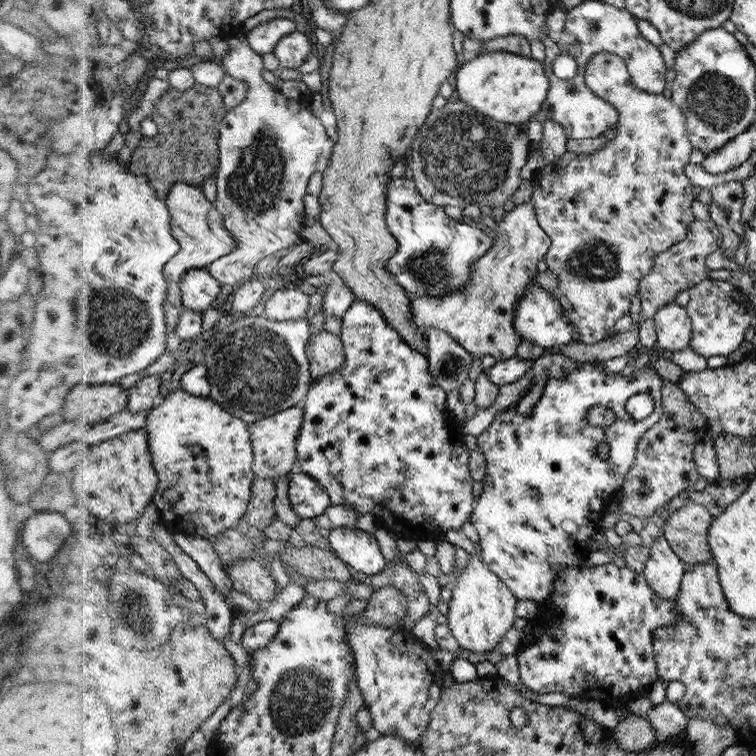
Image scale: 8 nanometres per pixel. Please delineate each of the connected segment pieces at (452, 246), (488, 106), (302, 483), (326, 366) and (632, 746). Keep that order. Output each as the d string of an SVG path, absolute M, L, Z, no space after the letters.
M392 178L389 185L389 230L400 243L399 256L391 257L390 273L408 296L438 296L470 281L471 269L494 246L494 232L471 221L450 219L441 206L426 202L412 178Z
M488 51L466 57L462 66L458 68L455 78L456 92L458 92L460 101L478 109L478 112L493 117L493 120L522 126L525 126L534 115L538 114L538 111L542 110L542 103L546 100L549 89L544 64L522 53L506 51Z
M297 469L290 486L293 507L303 518L322 516L333 505L326 487L310 473Z
M323 328L310 337L309 357L312 361L313 380L320 379L346 363L344 342L340 336Z
M634 714L619 721L612 730L615 742L626 752L644 751L648 745L657 741L655 732L650 722Z

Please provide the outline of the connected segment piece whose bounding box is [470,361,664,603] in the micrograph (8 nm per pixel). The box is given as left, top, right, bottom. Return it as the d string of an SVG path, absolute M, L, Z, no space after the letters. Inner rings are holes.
M581 361L576 365L574 371L570 371L568 375L562 378L548 378L547 383L542 390L542 395L540 400L536 402L536 406L532 408L530 414L526 416L520 415L515 408L509 408L504 412L496 414L494 416L493 422L490 424L482 434L476 437L478 440L477 445L480 447L482 454L487 464L487 474L483 480L483 490L479 497L479 504L476 504L474 512L470 518L471 522L480 537L479 544L481 545L480 558L484 560L484 563L488 565L488 568L492 569L505 584L514 592L514 596L517 596L519 600L530 600L535 602L542 602L547 599L549 594L554 588L554 581L558 579L558 571L560 567L572 567L576 564L580 566L582 560L588 558L588 542L590 538L596 534L596 530L599 530L598 524L600 522L600 516L603 515L602 510L606 504L611 504L616 498L616 492L614 490L620 490L622 488L622 482L625 482L626 476L629 474L628 470L632 470L633 463L636 462L637 458L637 446L642 440L642 435L646 434L646 431L650 430L664 414L664 406L660 406L660 390L664 390L664 382L662 378L656 374L656 370L652 370L650 365L642 367L638 372L634 372L630 377L622 376L621 373L608 373L604 371L602 365L597 361ZM646 393L652 396L654 400L654 411L650 416L642 419L641 421L636 420L628 414L626 411L626 406L628 403L628 398L634 396L634 394ZM600 405L602 407L611 408L616 416L616 420L608 426L594 427L587 419L588 409ZM606 442L610 452L608 452L608 458L602 460L600 454L598 454L598 445L600 443Z

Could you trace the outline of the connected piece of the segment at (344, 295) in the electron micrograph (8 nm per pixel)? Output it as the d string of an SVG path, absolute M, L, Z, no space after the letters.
M330 271L326 274L328 279L327 290L323 298L323 308L327 316L335 316L341 319L352 302L356 300L352 289L346 285L346 281L338 276L338 273Z

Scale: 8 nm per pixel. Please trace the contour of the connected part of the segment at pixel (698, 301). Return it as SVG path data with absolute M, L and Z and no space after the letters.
M707 278L692 287L689 297L686 310L694 326L690 348L706 359L710 356L728 356L734 352L744 342L746 330L750 326L746 296L742 296L742 292L736 290L728 281Z

